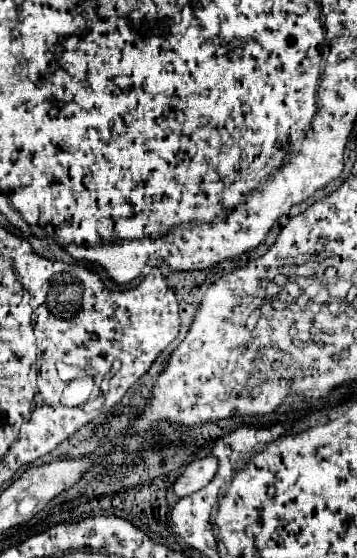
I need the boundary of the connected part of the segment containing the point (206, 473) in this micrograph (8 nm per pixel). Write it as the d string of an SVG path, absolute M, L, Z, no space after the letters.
M211 455L191 461L187 465L187 469L175 479L173 493L177 497L183 497L183 495L191 495L191 493L199 491L213 479L215 471L217 471L217 459Z

